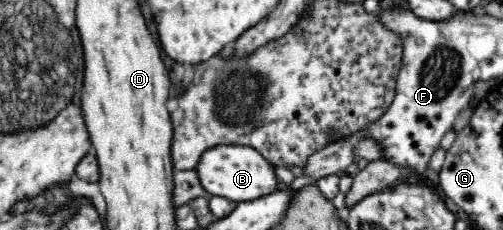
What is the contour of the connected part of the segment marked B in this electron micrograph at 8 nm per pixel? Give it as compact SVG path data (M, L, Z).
M219 145L209 147L196 166L201 186L212 196L231 201L246 202L269 195L277 190L278 177L274 167L255 148L245 145Z

